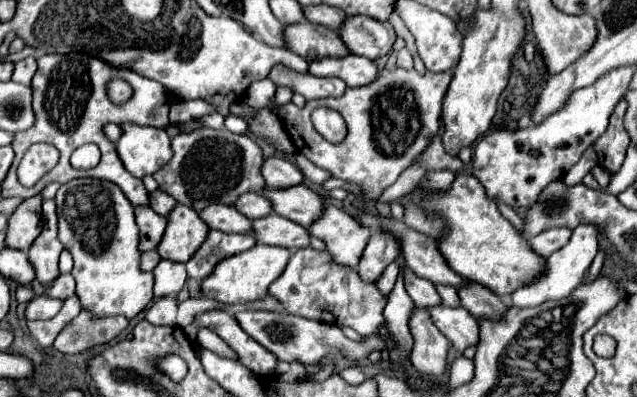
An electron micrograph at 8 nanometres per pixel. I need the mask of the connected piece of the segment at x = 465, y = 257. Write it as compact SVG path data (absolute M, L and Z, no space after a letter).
M457 174L449 192L427 194L421 204L429 214L441 214L445 218L449 234L437 240L437 246L449 266L463 278L487 286L501 298L509 298L517 288L539 278L539 272L545 272L545 258L535 254L521 232L501 216L497 204L485 194L485 188L473 174Z

